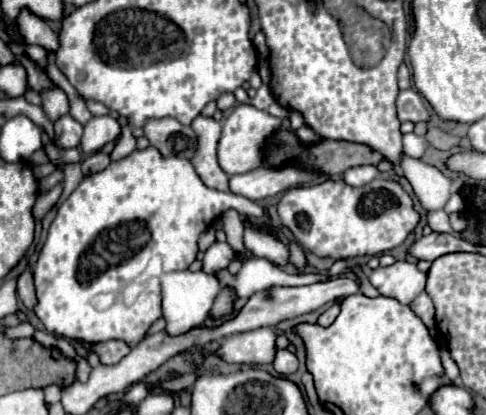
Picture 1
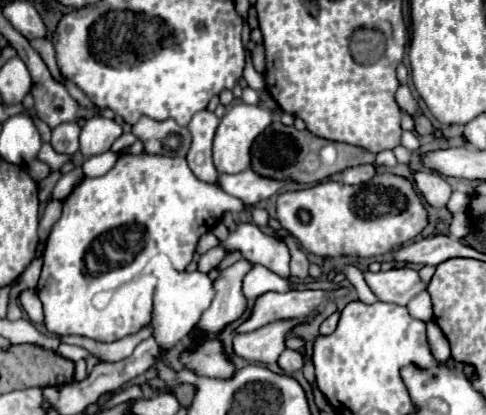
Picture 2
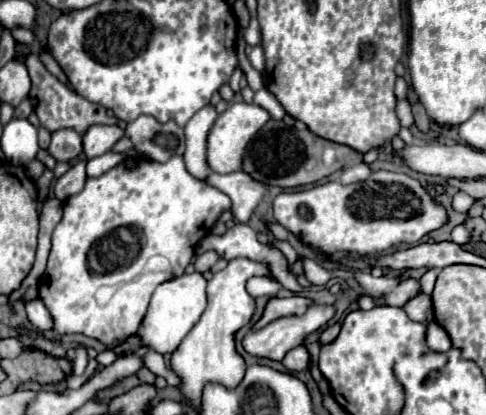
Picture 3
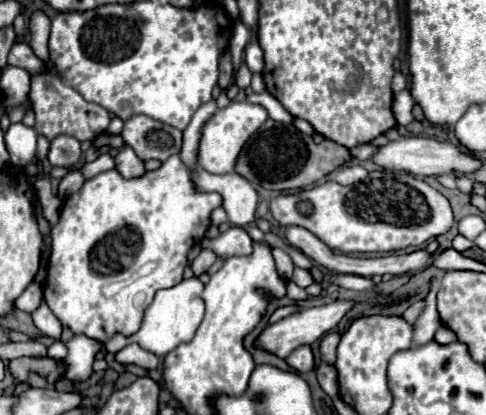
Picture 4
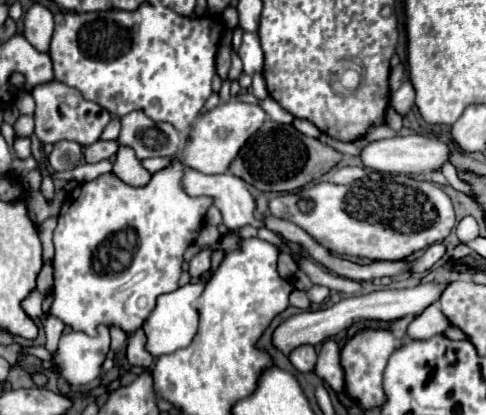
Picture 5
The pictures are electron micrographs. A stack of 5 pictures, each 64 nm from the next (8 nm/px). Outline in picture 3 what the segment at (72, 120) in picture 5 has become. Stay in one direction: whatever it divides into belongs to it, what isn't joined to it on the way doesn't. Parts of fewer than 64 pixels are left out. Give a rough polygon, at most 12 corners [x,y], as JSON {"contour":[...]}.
{"contour":[[38,54],[24,60],[30,100],[48,132],[116,124],[104,106],[52,76]]}

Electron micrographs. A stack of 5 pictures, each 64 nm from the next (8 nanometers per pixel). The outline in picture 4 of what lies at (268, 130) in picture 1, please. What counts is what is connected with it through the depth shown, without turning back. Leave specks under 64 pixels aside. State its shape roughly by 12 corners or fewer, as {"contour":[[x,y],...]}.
{"contour":[[230,102],[202,126],[196,164],[234,170],[268,112]]}

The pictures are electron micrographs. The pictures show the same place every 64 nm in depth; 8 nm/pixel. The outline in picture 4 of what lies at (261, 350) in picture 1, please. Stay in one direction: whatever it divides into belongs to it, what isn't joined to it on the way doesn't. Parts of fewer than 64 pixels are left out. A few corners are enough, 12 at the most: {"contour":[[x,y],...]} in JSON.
{"contour":[[352,300],[306,308],[270,324],[256,346],[286,358],[336,330]]}

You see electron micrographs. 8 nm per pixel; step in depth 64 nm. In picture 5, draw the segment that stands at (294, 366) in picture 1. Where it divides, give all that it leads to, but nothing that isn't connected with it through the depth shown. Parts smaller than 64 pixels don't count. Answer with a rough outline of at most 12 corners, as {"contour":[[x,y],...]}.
{"contour":[[300,346],[290,354],[290,362],[300,372],[314,370],[314,346]]}

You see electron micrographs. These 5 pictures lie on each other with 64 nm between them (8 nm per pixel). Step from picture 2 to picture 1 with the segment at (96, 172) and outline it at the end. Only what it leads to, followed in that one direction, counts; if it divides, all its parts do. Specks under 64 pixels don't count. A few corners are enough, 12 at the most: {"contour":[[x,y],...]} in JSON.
{"contour":[[104,152],[90,154],[82,162],[86,176],[102,172],[112,162]]}

